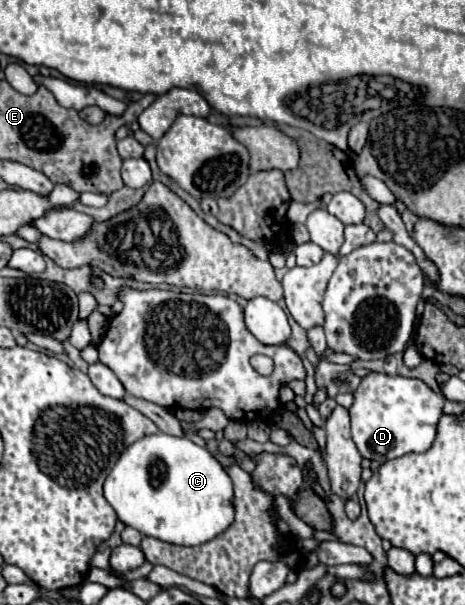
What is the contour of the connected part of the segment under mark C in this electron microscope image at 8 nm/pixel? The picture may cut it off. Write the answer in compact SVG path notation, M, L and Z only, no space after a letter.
M167 433L147 435L135 441L119 457L109 473L105 485L105 499L115 509L119 521L143 535L177 545L201 545L233 523L233 483L221 463L205 449L187 437L173 437Z

